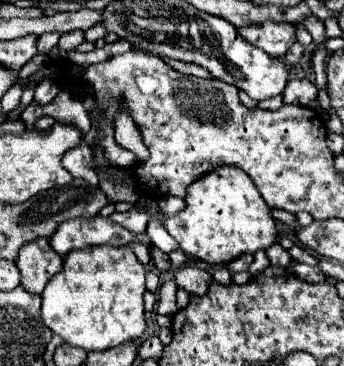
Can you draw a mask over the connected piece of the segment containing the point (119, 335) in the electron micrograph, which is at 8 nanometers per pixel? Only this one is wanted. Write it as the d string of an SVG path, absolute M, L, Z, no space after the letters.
M90 246L64 256L64 268L42 292L42 320L70 346L92 350L114 348L144 334L144 272L130 246Z

